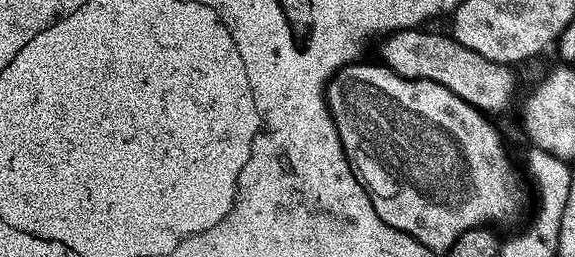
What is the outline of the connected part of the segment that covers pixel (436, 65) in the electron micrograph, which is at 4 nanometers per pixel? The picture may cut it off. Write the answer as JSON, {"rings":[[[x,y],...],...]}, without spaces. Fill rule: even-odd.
{"rings":[[[413,28],[389,33],[380,46],[379,61],[398,76],[403,78],[425,78],[434,84],[442,84],[450,88],[462,100],[475,106],[477,110],[493,112],[504,110],[512,98],[512,89],[516,86],[516,78],[512,75],[511,65],[486,60],[486,56],[478,56],[478,52],[470,52],[470,48],[462,48],[447,33],[427,34],[427,29]]]}

